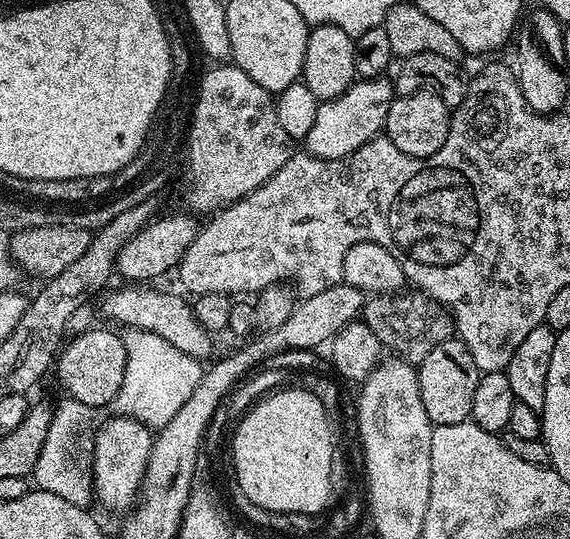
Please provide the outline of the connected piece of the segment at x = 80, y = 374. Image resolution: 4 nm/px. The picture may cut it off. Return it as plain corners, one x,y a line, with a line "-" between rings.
92,326
88,329
77,333
74,337
76,337
73,341
72,339
61,349
59,356
57,357
57,361
54,366
54,372
57,372
58,378
61,384
64,386
65,390
80,404
84,406
90,406
92,408
96,408
98,406
104,406
106,404
111,405
117,396
122,384
122,380
125,376
125,364
126,364
126,352
125,352
125,344
123,337
117,332
114,333
110,330
106,330
104,328
98,328
98,326

